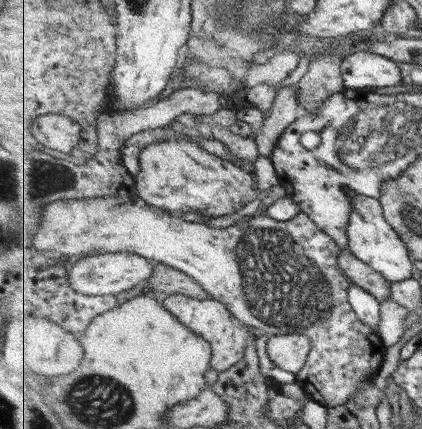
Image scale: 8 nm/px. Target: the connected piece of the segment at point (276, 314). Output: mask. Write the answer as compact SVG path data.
M139 194L134 197L118 197L118 196L105 196L105 197L91 197L88 199L73 199L73 200L58 200L49 204L46 204L40 210L41 224L39 228L32 232L30 240L19 240L16 245L30 245L33 251L41 259L46 252L60 252L64 257L68 256L91 256L97 254L107 253L135 253L153 262L165 263L169 266L175 267L177 270L186 272L189 276L192 276L199 284L203 285L203 288L214 298L215 300L225 302L227 308L232 312L239 321L251 328L256 333L265 333L269 336L284 335L285 333L303 333L309 335L312 340L312 352L308 356L307 366L296 377L297 382L303 392L311 399L320 402L326 407L336 407L344 405L347 401L351 400L358 392L361 382L365 379L372 379L383 360L385 360L385 354L387 354L387 347L384 341L381 340L380 335L374 330L372 326L365 324L360 319L355 309L350 303L349 296L349 280L341 274L342 270L339 270L338 256L342 251L342 248L337 244L336 240L333 240L332 236L329 236L321 227L317 226L316 222L311 220L311 217L307 213L301 212L301 214L295 216L295 218L287 221L277 221L270 218L268 215L256 215L253 216L247 223L237 224L229 226L228 228L213 228L213 226L207 226L207 224L200 224L198 221L187 222L187 220L181 220L177 214L171 214L166 212L162 208L150 205Z

